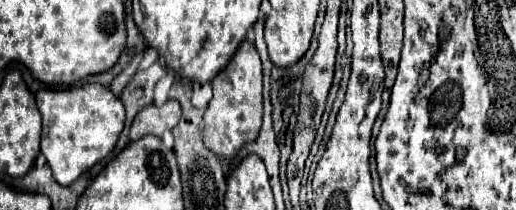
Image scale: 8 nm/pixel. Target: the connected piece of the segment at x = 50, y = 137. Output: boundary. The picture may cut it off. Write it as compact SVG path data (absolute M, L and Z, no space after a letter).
M85 83L69 89L39 89L35 99L43 115L41 153L61 185L71 185L81 173L115 149L125 125L125 109L111 89L99 83Z

